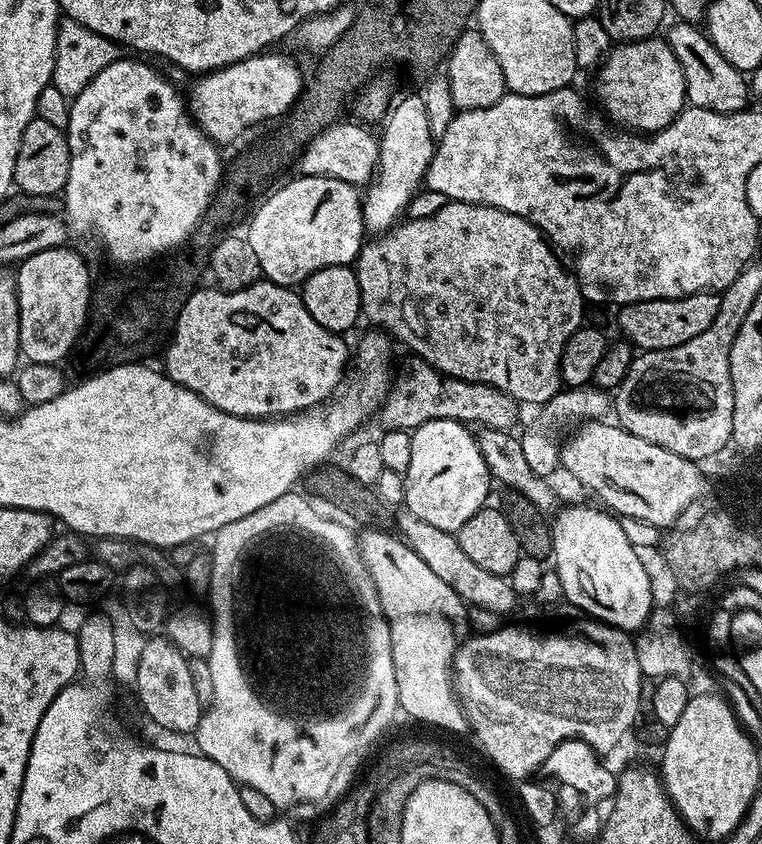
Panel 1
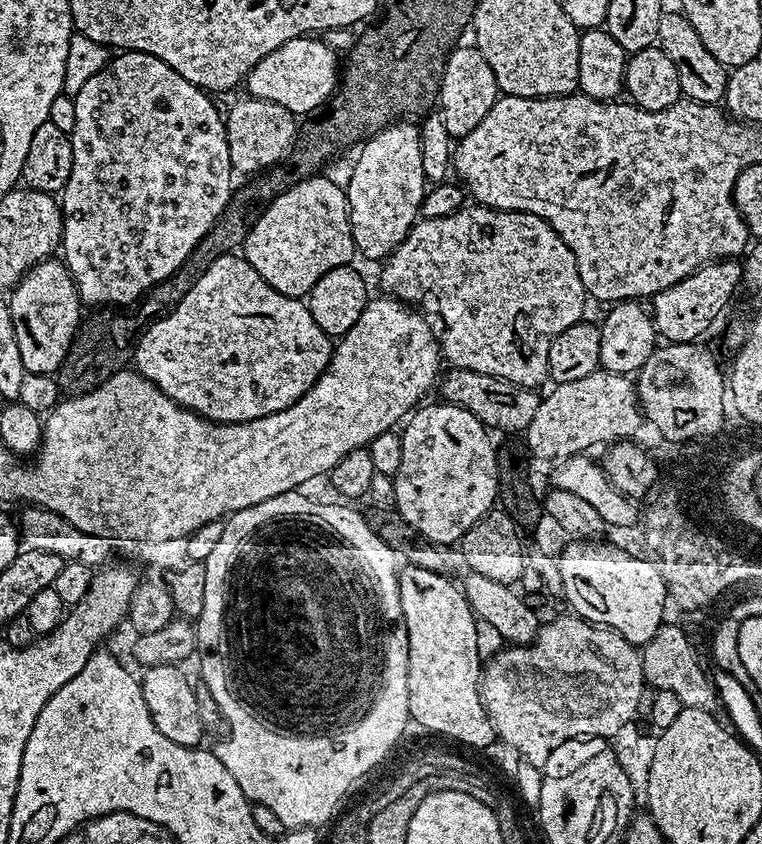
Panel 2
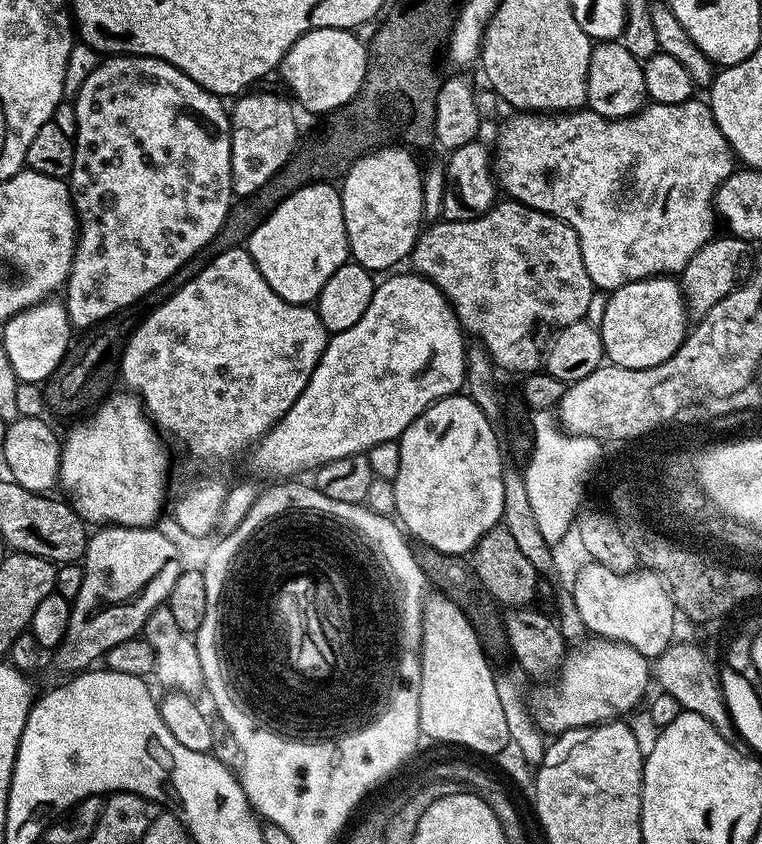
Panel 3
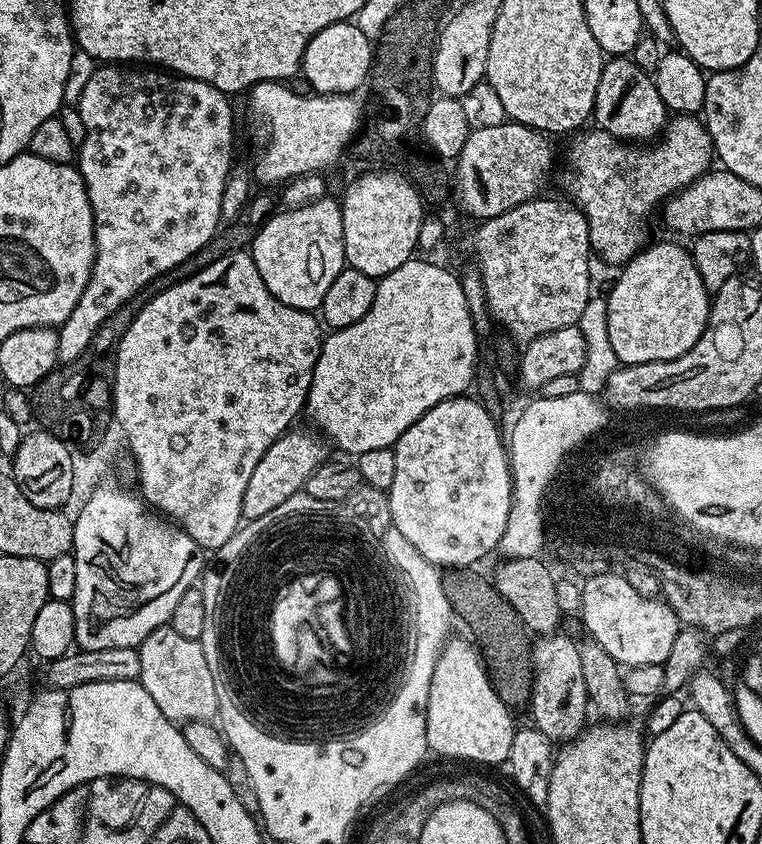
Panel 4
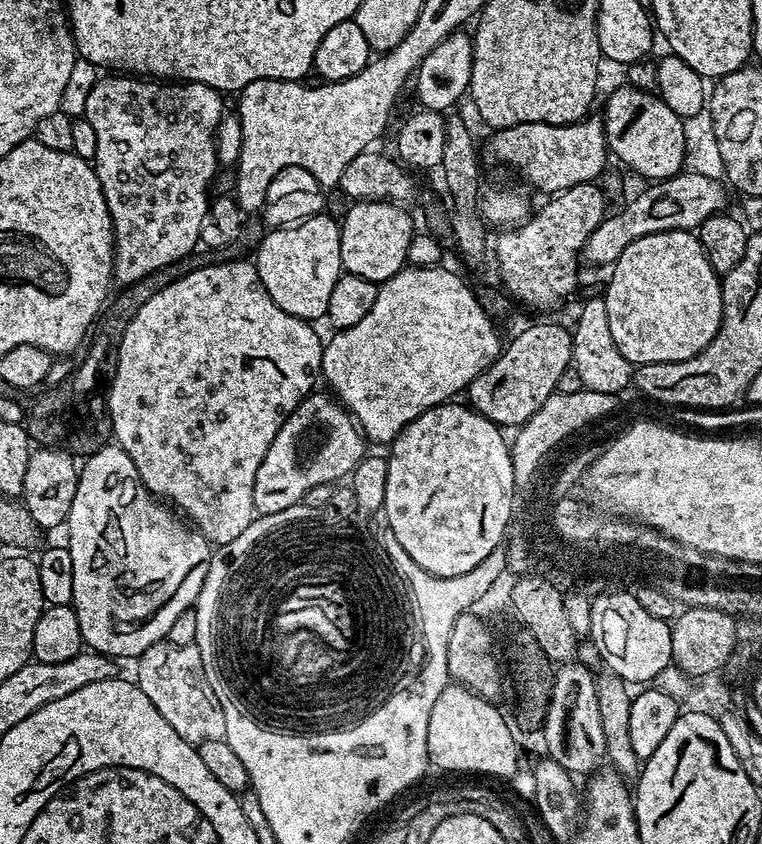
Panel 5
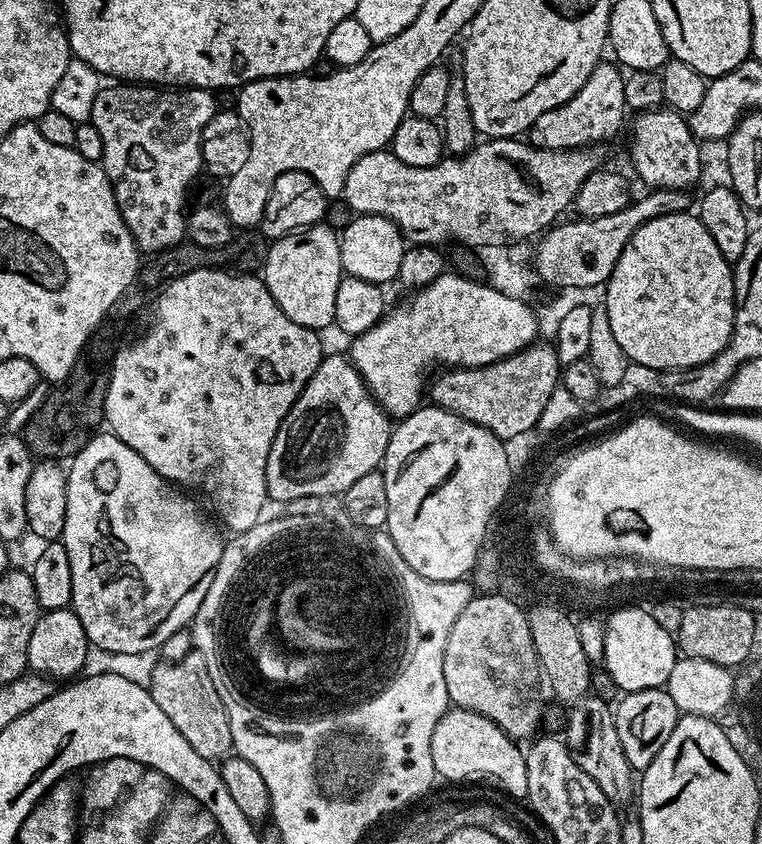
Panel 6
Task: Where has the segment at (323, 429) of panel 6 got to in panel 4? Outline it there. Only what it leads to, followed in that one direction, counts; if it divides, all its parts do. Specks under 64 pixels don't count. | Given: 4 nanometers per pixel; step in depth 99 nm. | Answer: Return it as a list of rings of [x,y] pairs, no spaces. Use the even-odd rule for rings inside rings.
[[[289,430],[279,436],[268,447],[266,454],[262,454],[262,462],[254,466],[254,474],[250,474],[250,483],[246,486],[246,494],[242,497],[242,517],[245,521],[262,518],[262,514],[270,514],[270,510],[278,510],[278,506],[282,506],[286,498],[301,491],[306,478],[310,478],[310,474],[314,474],[314,470],[318,470],[329,459],[329,445],[323,435],[312,430],[296,431]]]

